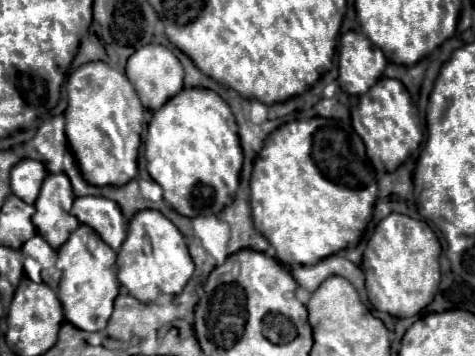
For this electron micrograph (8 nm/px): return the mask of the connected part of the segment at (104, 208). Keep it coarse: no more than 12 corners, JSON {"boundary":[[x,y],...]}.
{"boundary":[[75,198],[71,214],[113,250],[127,236],[117,202]]}

